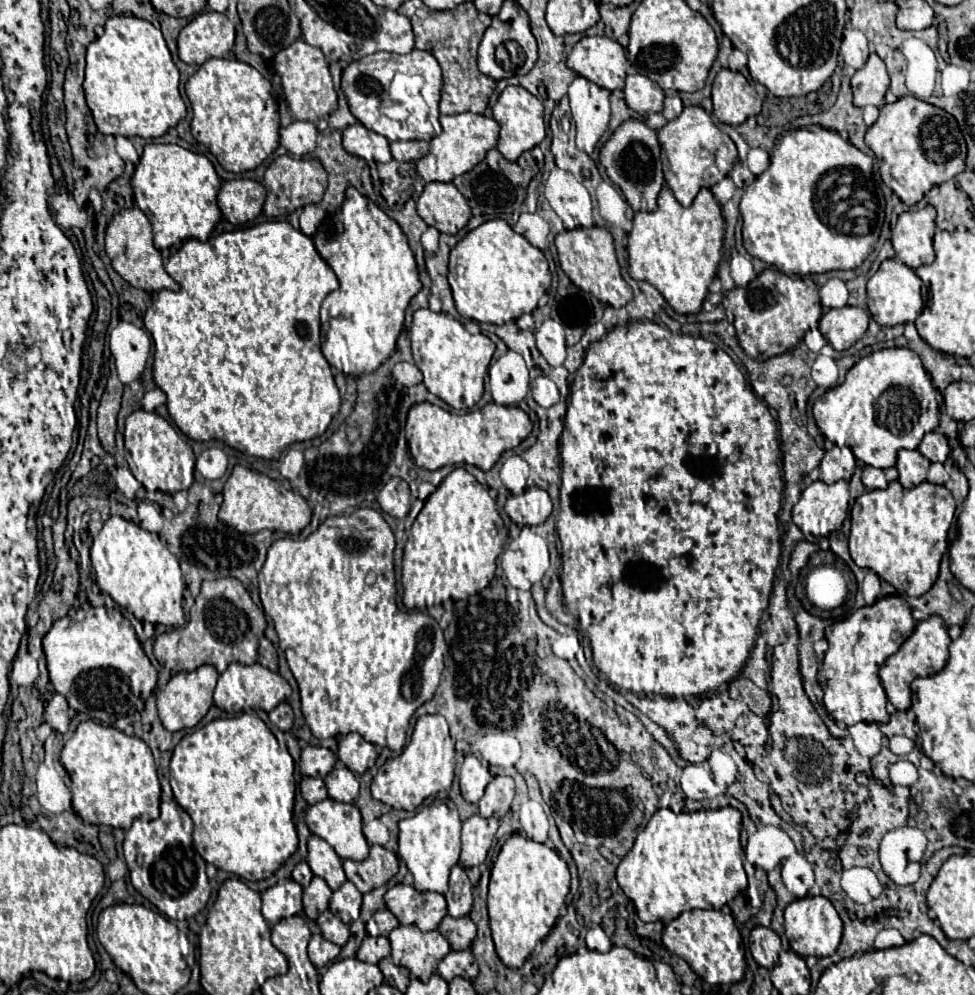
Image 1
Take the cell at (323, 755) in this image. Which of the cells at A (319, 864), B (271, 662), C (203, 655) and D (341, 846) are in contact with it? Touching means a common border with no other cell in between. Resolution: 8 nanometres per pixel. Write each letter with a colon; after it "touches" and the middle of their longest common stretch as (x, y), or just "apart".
A: apart
B: apart
C: apart
D: apart

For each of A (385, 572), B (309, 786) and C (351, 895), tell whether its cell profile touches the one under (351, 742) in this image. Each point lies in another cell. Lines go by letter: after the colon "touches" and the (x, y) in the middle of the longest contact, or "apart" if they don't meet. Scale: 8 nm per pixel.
A: touches (361, 737)
B: apart
C: apart

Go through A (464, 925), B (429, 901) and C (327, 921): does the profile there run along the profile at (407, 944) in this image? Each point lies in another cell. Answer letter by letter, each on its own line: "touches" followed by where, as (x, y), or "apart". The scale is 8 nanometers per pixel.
A: touches (445, 938)
B: touches (418, 927)
C: apart

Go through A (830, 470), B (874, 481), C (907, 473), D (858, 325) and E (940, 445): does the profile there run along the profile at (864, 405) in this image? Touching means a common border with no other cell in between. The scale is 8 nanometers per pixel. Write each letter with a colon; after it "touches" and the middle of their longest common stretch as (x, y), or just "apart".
A: touches (851, 451)
B: touches (873, 466)
C: touches (902, 449)
D: apart
E: touches (924, 435)

